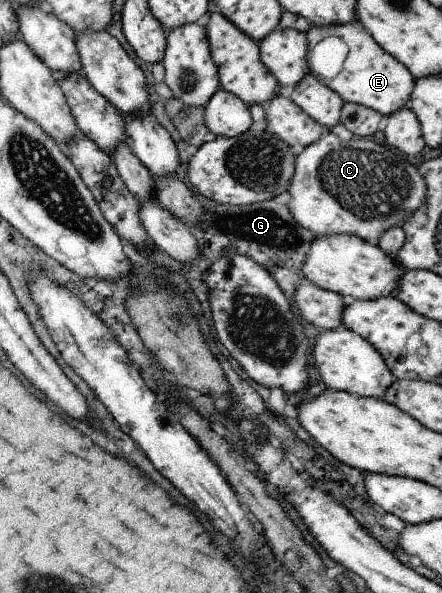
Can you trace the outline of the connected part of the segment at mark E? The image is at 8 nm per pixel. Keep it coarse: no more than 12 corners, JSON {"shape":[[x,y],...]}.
{"shape":[[360,21],[312,25],[319,42],[348,45],[342,70],[315,76],[344,103],[390,116],[404,108],[414,76]]}

